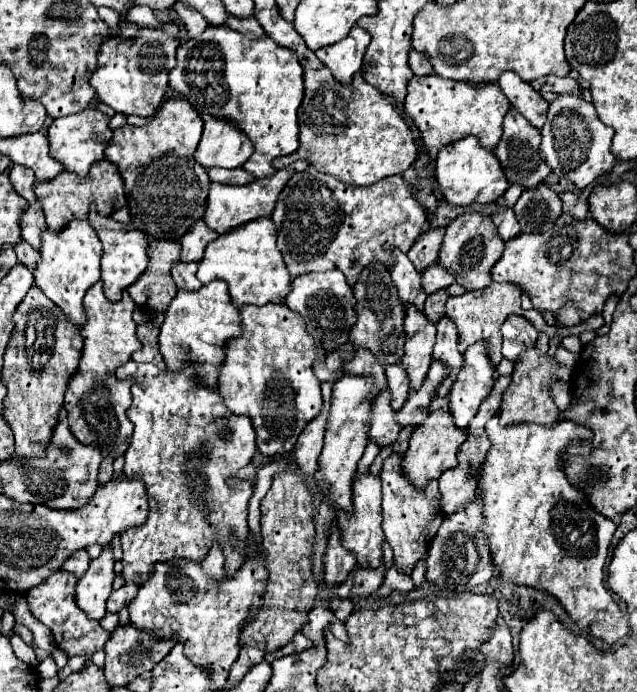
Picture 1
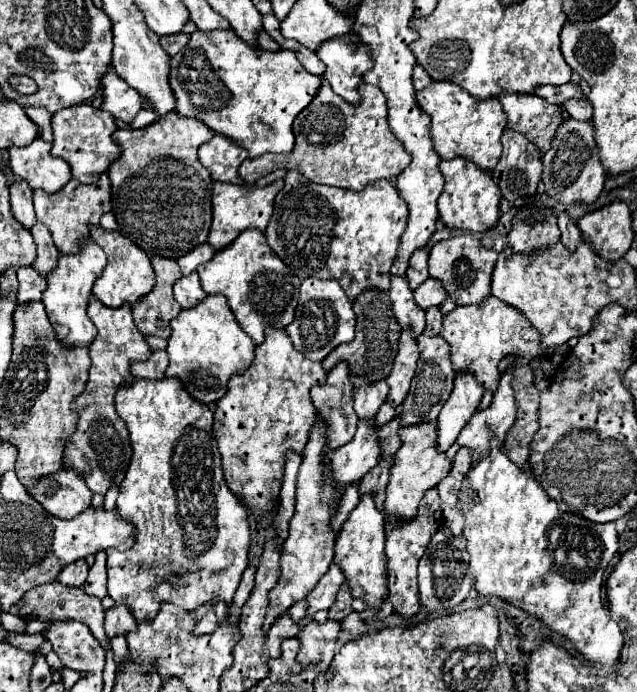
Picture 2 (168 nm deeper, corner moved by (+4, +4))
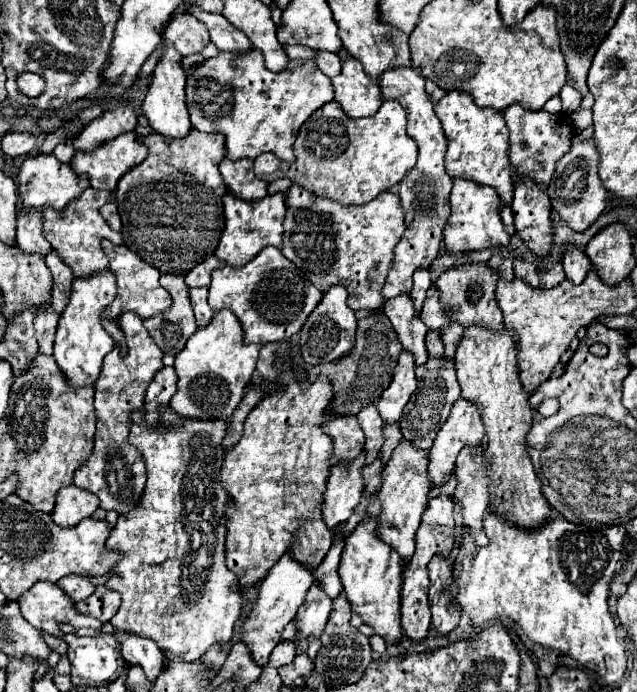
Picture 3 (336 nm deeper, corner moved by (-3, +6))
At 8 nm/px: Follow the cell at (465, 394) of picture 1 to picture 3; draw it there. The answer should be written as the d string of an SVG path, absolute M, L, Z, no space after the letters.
M460 398L454 404L446 424L440 428L440 432L434 440L434 446L430 450L430 456L428 456L428 478L432 482L432 488L446 484L446 480L450 478L450 474L454 470L456 456L460 454L462 448L466 448L466 446L478 448L482 444L484 444L484 424L482 424L482 418L480 418L480 410L472 402L466 402L466 400Z

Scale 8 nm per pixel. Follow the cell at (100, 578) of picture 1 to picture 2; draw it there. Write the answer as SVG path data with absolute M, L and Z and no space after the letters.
M51 582L51 584L43 584L43 586L37 586L33 590L29 590L23 598L23 608L21 608L21 616L23 620L79 620L83 624L87 624L93 632L93 636L99 640L99 644L103 644L103 648L107 648L107 636L105 636L105 630L103 630L103 606L101 606L101 600L97 596L91 596L83 590L83 586L63 586L61 582Z

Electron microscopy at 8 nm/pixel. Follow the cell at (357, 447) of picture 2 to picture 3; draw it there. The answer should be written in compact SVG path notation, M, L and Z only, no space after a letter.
M360 454L354 462L350 462L350 466L338 464L336 468L332 468L330 480L326 482L324 504L322 504L322 516L330 530L346 522L356 504L360 502L362 466L364 466L364 454Z

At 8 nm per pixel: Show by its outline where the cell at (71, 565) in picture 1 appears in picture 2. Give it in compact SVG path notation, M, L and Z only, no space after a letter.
M81 558L79 562L73 562L71 566L65 566L61 572L59 572L59 582L65 584L65 586L81 586L87 578L87 572L89 572L89 566L87 562Z

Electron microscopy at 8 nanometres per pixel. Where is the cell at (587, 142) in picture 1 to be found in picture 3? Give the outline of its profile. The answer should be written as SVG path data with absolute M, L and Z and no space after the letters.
M580 136L572 138L572 148L556 166L554 180L548 186L548 196L554 212L562 222L566 222L574 232L584 232L592 226L592 222L602 214L606 206L606 188L598 178L598 150L592 140L582 140Z

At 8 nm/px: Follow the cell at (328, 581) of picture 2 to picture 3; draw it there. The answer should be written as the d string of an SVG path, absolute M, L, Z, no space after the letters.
M312 586L306 594L306 604L298 608L298 614L294 616L296 628L304 638L318 638L326 626L326 620L332 610L332 600L324 594L320 586Z

